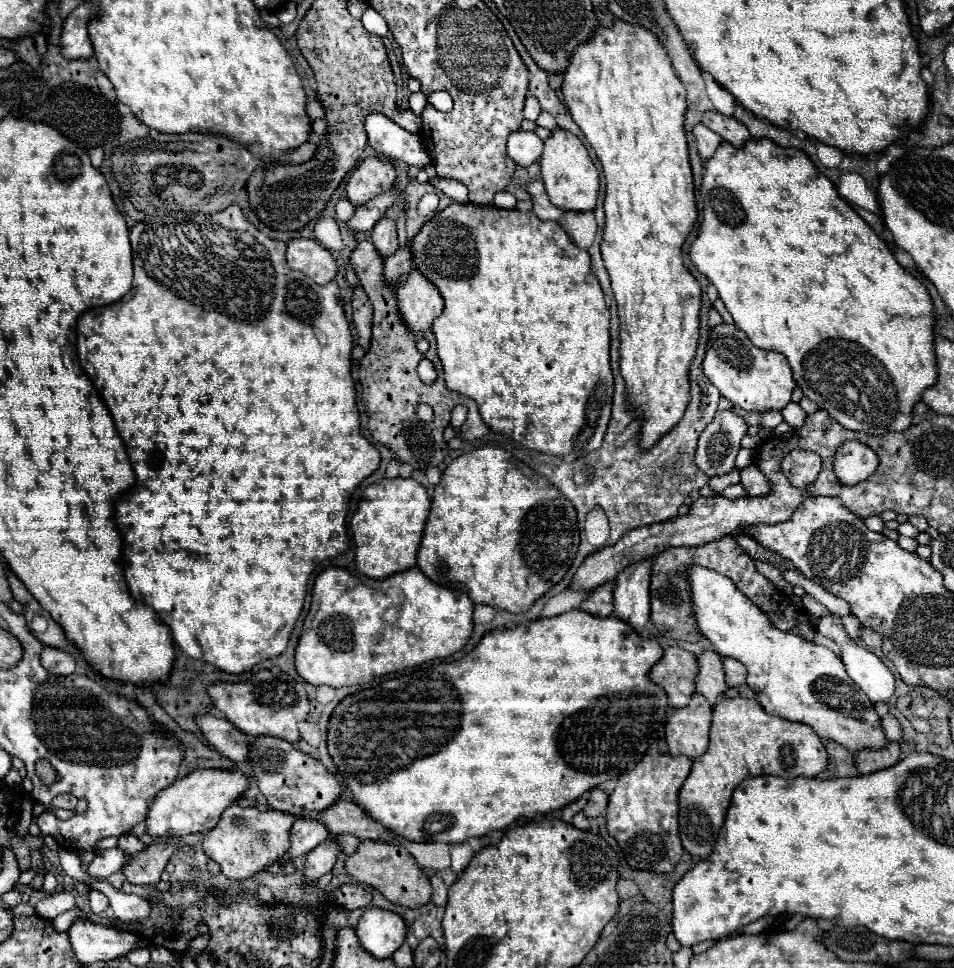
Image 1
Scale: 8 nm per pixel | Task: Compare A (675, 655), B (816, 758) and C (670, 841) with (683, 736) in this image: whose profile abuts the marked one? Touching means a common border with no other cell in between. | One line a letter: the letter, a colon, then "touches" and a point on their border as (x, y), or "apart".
A: touches (685, 705)
B: touches (708, 735)
C: touches (680, 754)

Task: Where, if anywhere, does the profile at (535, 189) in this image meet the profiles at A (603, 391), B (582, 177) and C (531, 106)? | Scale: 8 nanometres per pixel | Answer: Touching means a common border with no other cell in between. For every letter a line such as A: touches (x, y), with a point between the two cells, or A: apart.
A: touches (544, 220)
B: touches (549, 197)
C: apart

